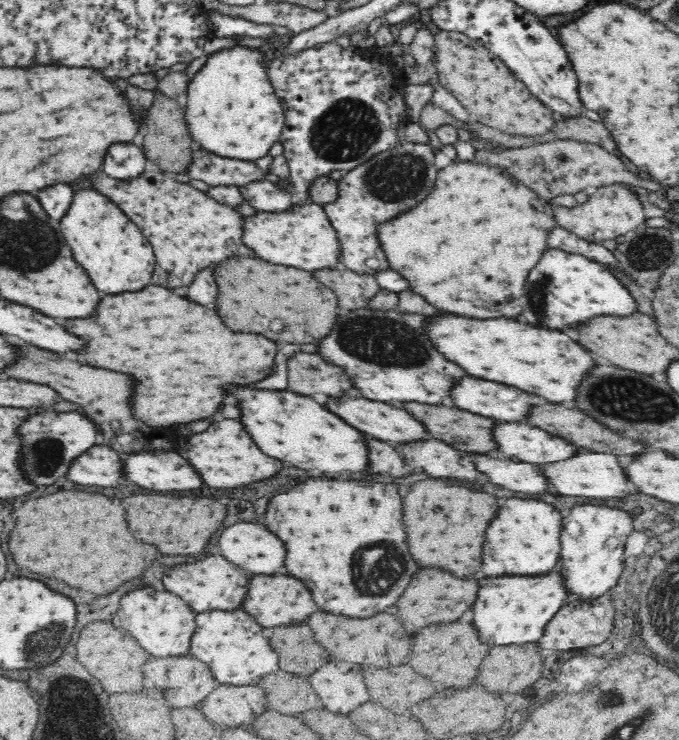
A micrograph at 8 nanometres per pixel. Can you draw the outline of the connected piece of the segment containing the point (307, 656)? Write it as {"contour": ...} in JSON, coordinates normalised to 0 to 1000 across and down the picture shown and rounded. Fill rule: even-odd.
{"contour":[[[451,843],[404,849],[395,868],[411,886],[412,903],[421,908],[455,914],[479,899],[477,891],[471,892],[479,878],[459,870],[459,854]]]}

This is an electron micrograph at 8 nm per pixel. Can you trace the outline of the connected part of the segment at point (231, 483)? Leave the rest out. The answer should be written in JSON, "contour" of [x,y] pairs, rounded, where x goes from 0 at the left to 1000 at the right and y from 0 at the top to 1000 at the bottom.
{"contour":[[[327,568],[318,573],[309,573],[303,584],[280,589],[280,595],[265,608],[268,616],[277,616],[295,638],[300,638],[300,649],[306,657],[321,662],[342,662],[353,657],[365,657],[380,649],[395,649],[406,643],[418,627],[415,622],[406,622],[401,616],[392,616],[383,603],[374,597],[374,592],[362,584],[356,568]]]}

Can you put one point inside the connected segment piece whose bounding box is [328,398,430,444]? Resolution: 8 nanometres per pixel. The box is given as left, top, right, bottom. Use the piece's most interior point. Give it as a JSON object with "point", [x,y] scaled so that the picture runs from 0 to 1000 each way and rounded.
{"point":[557,566]}

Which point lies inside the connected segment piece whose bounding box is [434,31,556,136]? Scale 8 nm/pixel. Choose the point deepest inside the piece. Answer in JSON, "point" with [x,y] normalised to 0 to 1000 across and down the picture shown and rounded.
{"point":[725,128]}

